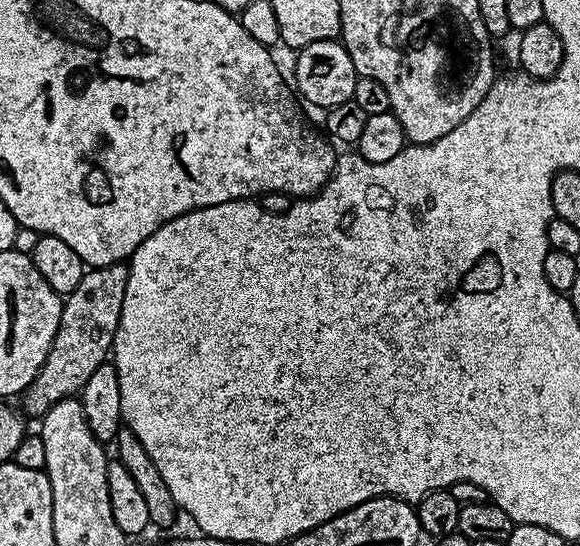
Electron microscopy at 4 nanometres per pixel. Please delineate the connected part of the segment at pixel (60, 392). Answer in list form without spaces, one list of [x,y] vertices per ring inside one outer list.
[[[125,262],[95,266],[86,269],[75,292],[64,295],[59,328],[47,352],[47,360],[23,395],[26,415],[44,416],[50,408],[59,404],[59,400],[80,395],[83,384],[87,384],[95,368],[102,366],[110,357],[115,332],[119,328],[119,316],[123,312],[123,292],[127,292],[128,275],[129,268]]]

